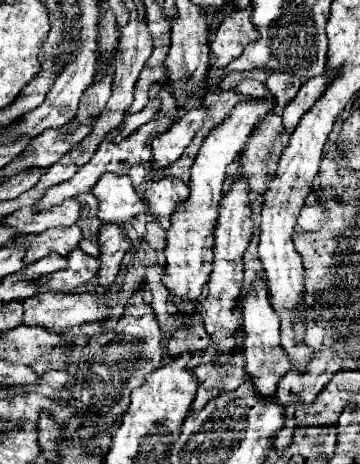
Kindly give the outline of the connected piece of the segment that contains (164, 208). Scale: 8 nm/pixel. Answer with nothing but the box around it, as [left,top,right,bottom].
[146,177,190,219]

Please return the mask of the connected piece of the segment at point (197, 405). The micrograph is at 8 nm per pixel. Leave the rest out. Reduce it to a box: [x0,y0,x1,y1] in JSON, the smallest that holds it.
[192,355,248,411]

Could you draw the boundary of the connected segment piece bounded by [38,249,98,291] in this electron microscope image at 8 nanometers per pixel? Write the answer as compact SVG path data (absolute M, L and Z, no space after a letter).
M78 249L78 251L72 253L68 269L56 271L54 277L38 279L38 285L40 285L40 291L48 291L48 289L52 289L52 291L74 289L74 287L78 287L82 283L92 281L96 277L96 273L98 273L98 259L86 255L86 261L84 261L84 253Z

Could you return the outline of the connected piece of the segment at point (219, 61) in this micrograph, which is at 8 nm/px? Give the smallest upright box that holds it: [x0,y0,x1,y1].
[210,7,260,69]

